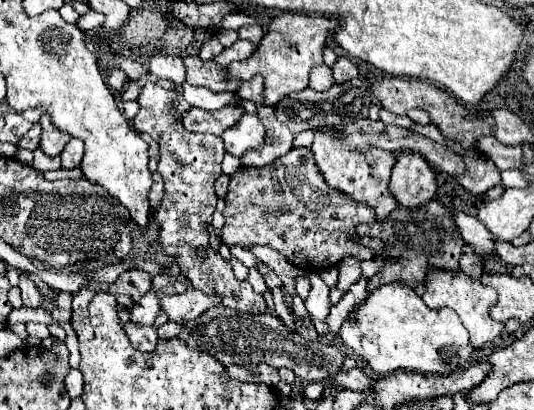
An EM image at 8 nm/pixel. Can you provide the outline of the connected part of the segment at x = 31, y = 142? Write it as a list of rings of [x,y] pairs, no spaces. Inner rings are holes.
[[[33,125],[33,127],[23,135],[23,139],[19,141],[17,147],[23,147],[23,149],[31,149],[31,151],[35,151],[35,149],[39,147],[39,135],[41,135],[41,127],[39,127],[39,125]]]

